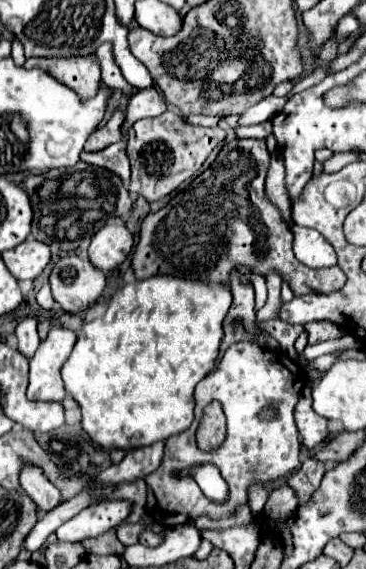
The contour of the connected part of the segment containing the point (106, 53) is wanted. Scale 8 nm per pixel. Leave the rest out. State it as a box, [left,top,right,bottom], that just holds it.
[96,43,138,98]

